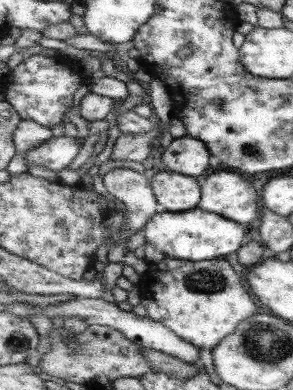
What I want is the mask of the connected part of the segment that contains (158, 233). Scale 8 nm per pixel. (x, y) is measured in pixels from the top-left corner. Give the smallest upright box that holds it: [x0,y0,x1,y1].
[143,208,248,261]

